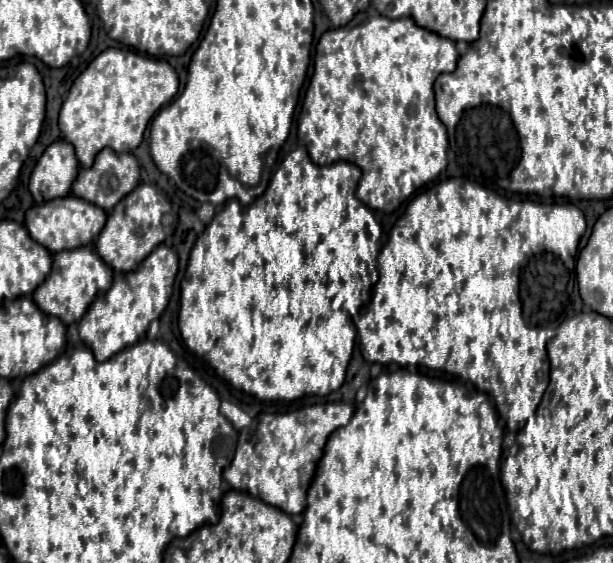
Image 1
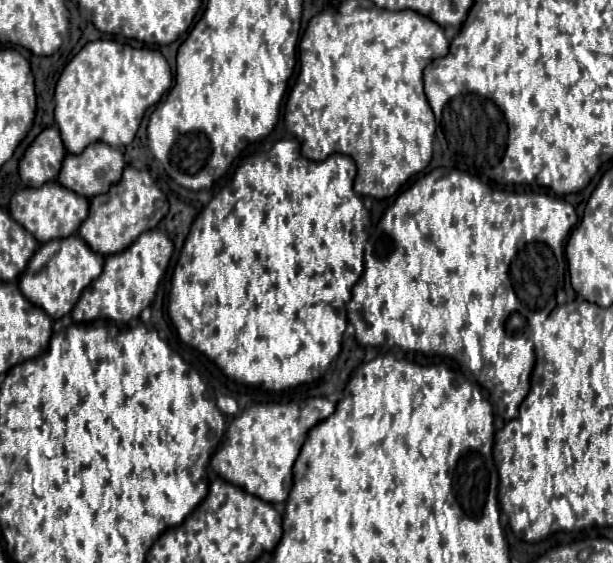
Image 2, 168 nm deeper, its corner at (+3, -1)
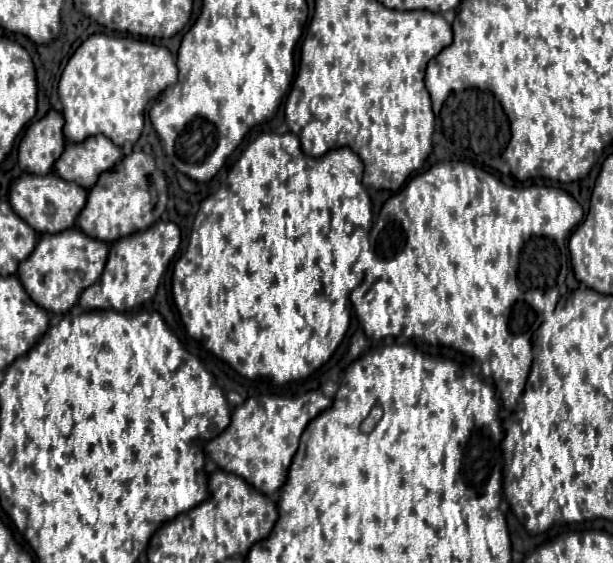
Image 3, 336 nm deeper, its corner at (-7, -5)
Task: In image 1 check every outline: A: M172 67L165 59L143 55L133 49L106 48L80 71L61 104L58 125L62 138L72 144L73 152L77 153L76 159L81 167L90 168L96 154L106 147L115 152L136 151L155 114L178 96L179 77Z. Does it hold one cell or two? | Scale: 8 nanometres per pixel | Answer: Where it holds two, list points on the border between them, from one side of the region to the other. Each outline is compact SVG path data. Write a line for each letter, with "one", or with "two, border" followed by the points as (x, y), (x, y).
A: one

